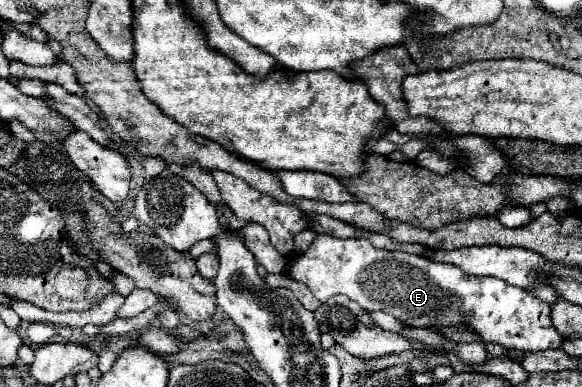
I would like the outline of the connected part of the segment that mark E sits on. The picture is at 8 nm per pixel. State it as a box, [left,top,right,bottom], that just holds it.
[285,235,563,353]

